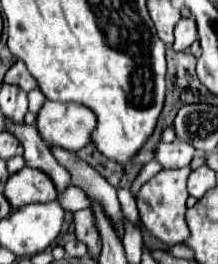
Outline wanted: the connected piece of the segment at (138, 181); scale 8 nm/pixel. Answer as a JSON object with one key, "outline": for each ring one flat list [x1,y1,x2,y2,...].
{"outline":[[151,160,149,164,145,164,145,166,143,166,143,170,139,172,139,176,135,178,135,182,133,182,133,186,131,186,131,192,133,192,133,194,137,194,139,186,141,186,145,180,153,178,153,176,155,176,159,170,161,170,161,164,159,164,157,160]]}

